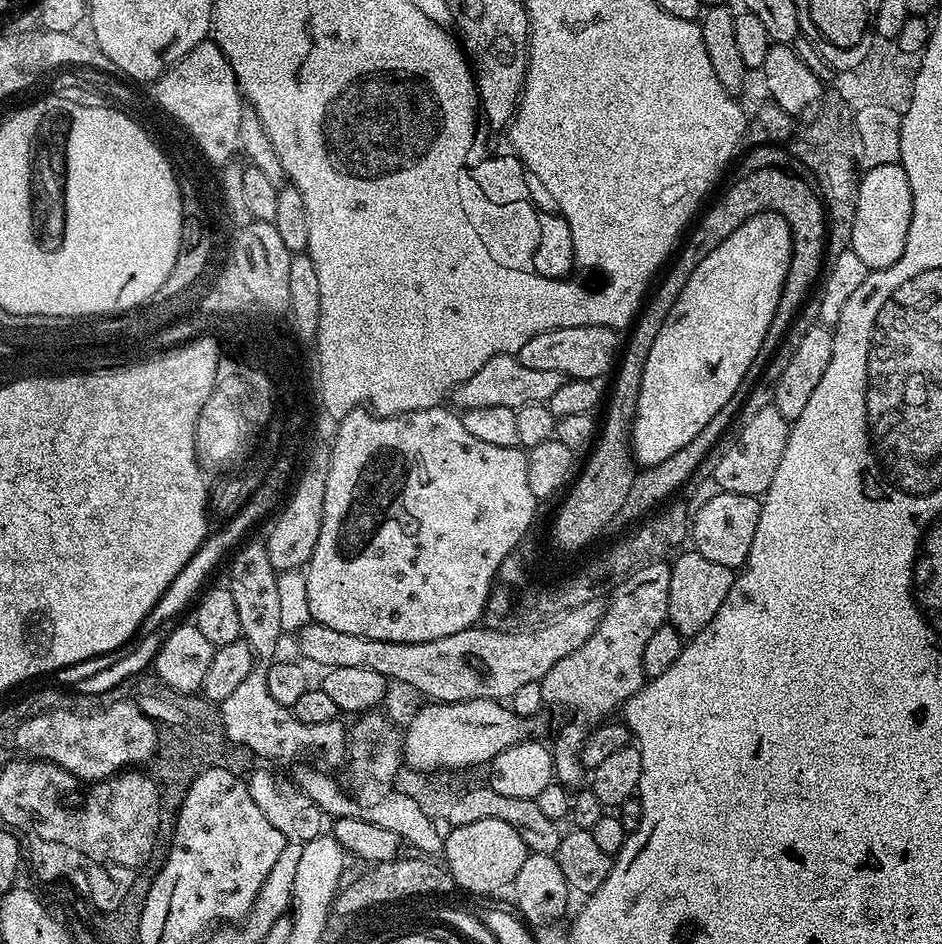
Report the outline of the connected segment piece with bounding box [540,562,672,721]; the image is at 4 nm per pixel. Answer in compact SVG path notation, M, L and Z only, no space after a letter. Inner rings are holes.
M648 562L637 567L615 585L607 601L602 622L598 622L598 630L594 630L594 634L590 634L590 638L582 646L578 646L578 650L574 650L574 654L566 654L562 662L554 662L554 666L550 666L550 670L546 670L546 674L540 680L545 705L565 704L568 708L577 708L586 719L599 721L604 718L599 716L604 716L615 708L616 711L623 709L624 703L634 694L638 694L638 690L646 682L642 666L642 654L646 650L646 642L650 642L654 630L661 628L668 619L671 573L671 567L667 563Z

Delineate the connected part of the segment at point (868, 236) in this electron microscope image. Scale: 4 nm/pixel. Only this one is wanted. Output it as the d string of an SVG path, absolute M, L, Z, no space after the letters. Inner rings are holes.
M899 162L867 169L857 183L851 252L858 254L869 270L894 266L894 262L902 258L902 250L906 250L906 234L910 234L913 210L910 178L906 178L906 170Z

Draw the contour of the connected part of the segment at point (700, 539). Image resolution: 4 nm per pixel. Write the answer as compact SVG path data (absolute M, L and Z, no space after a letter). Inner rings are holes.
M719 492L702 510L698 510L690 520L690 544L702 558L710 558L710 562L718 562L718 566L726 566L733 570L743 568L750 554L750 546L754 546L754 530L758 530L761 501L755 496L746 494L730 494Z

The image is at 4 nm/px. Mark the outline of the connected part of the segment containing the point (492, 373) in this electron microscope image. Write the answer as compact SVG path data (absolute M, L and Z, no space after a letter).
M495 356L486 362L486 366L482 366L482 370L478 370L478 374L466 378L466 382L452 389L450 400L460 410L482 406L510 406L518 409L527 404L547 404L565 379L565 376L558 374L558 370L530 370L530 366L522 366L516 356Z

